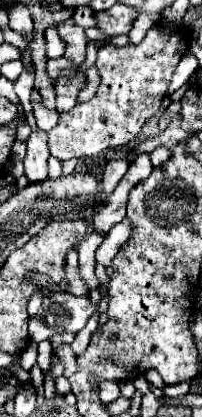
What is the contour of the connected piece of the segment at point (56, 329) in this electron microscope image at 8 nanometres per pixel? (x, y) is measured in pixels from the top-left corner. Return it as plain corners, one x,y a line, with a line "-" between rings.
57,294
43,298
43,306
35,318
29,320
29,334
35,342
49,340
55,334
77,334
95,314
95,306
87,296

